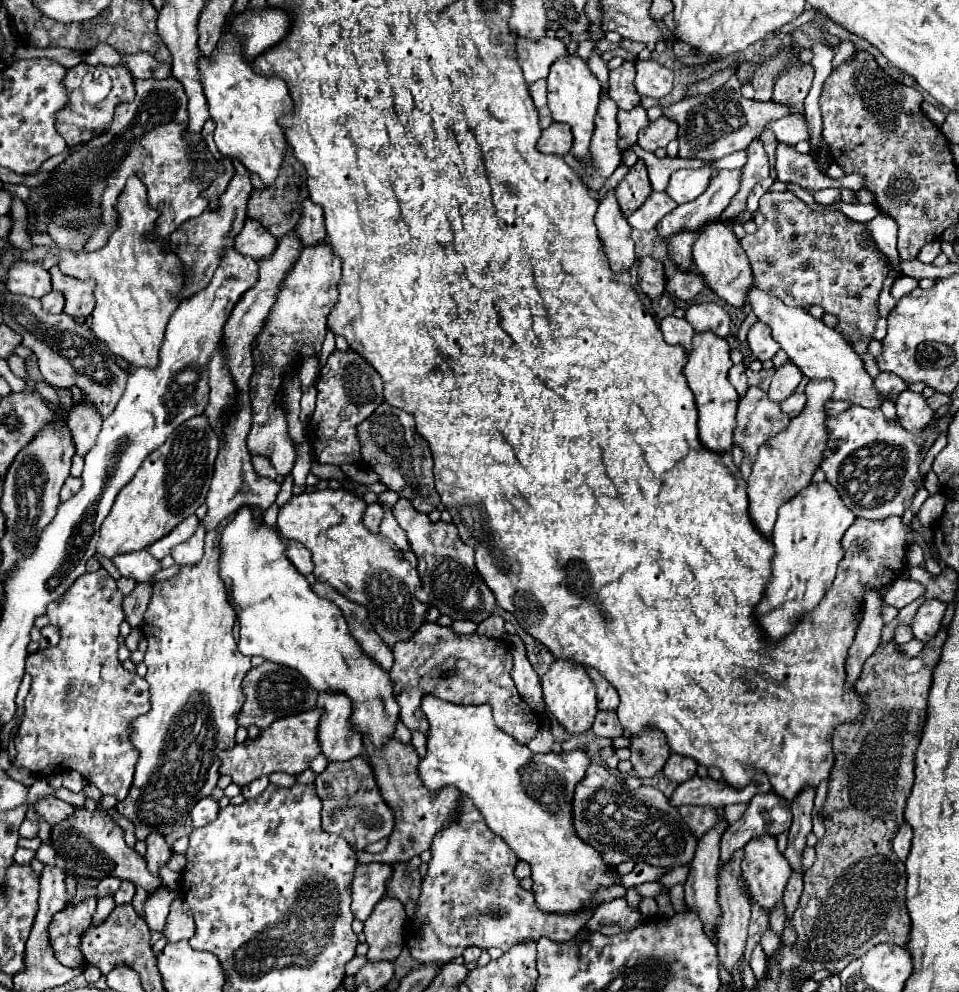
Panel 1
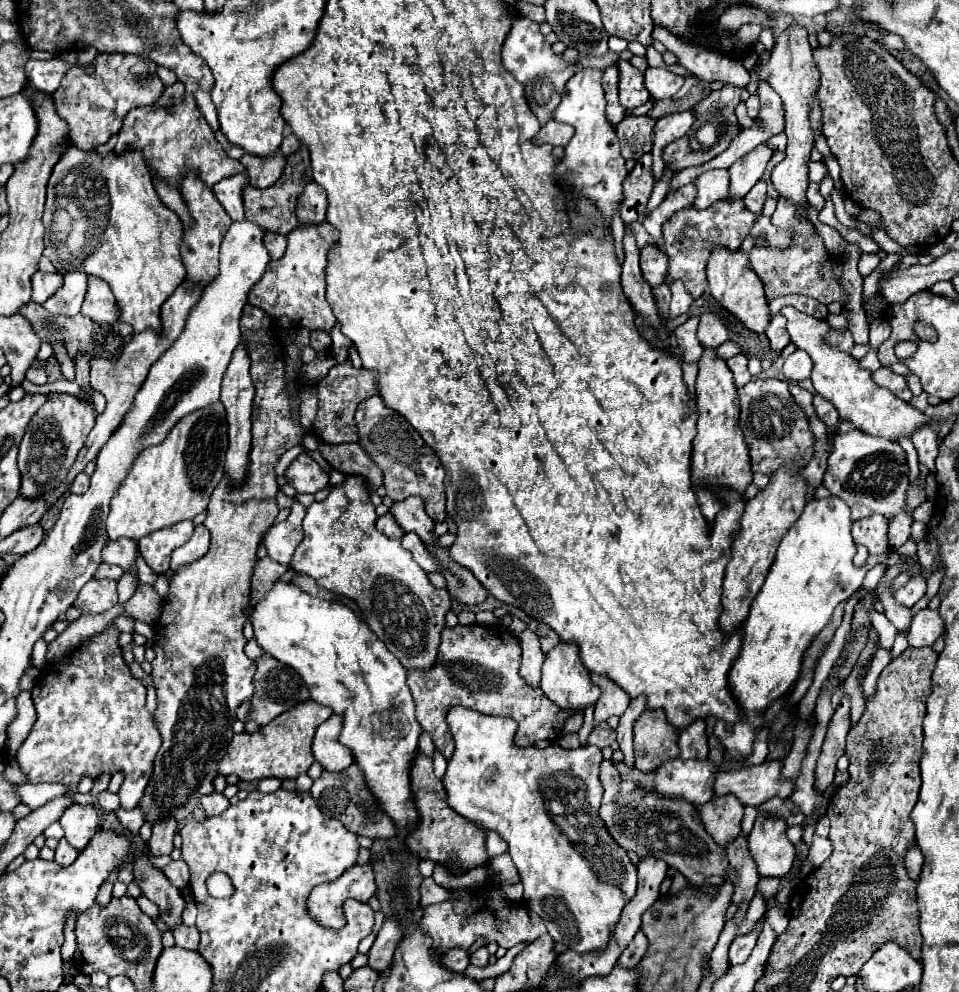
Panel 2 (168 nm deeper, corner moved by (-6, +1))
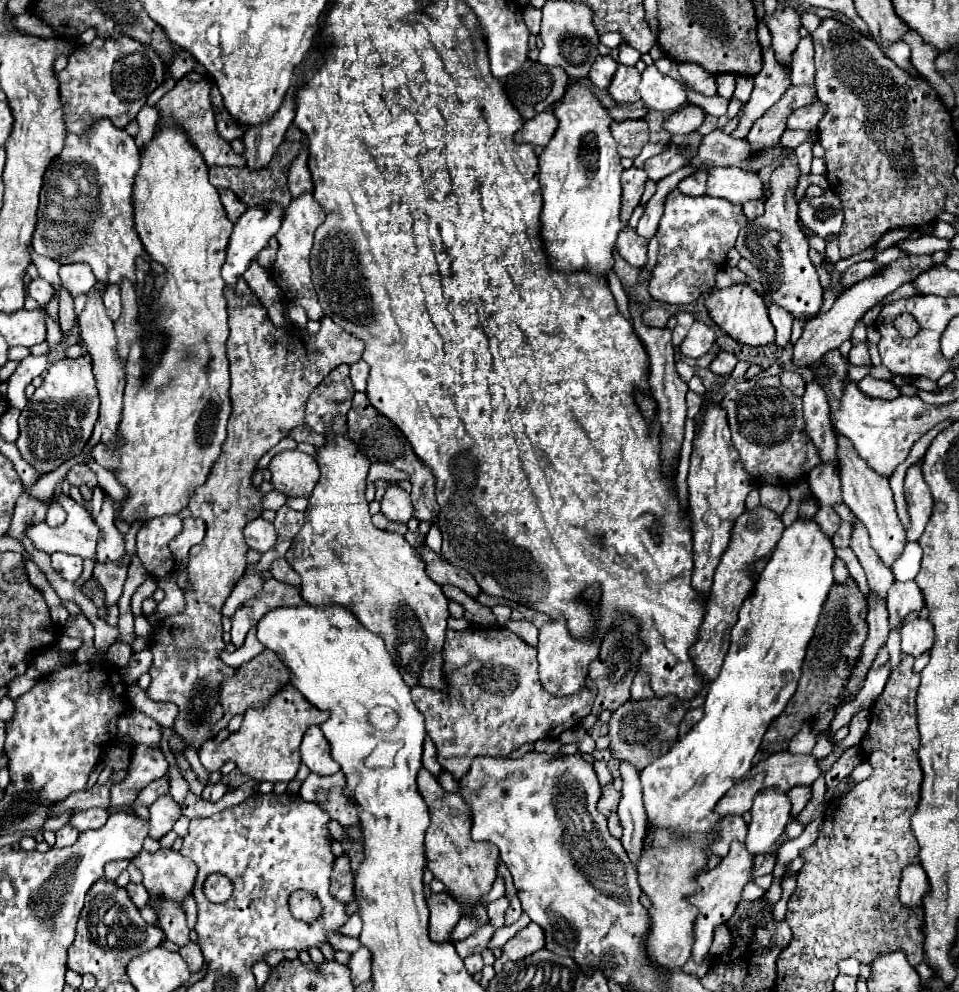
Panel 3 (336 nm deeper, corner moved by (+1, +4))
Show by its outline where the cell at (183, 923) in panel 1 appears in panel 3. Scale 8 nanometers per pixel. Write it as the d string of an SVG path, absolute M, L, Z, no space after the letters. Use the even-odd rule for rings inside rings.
M190 942L190 944L186 944L184 948L180 948L180 956L182 956L184 962L188 964L190 974L196 974L196 972L202 970L202 966L204 966L204 958L202 958L202 952L200 952L198 944Z

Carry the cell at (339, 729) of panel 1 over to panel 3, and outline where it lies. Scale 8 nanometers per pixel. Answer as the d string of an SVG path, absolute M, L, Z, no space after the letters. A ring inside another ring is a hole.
M310 726L306 730L302 746L300 746L300 758L310 768L310 772L320 776L336 774L340 770L340 764L334 762L330 756L330 746L324 740L320 726Z

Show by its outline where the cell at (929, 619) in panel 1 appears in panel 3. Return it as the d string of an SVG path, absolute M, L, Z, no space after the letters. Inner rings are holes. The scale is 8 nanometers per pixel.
M916 618L916 620L906 622L902 626L900 638L902 638L902 652L918 658L918 656L922 656L924 652L928 652L932 648L934 628L928 620Z

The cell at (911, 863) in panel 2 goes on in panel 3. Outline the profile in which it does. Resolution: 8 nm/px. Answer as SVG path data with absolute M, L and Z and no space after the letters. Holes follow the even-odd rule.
M920 864L906 866L902 872L902 884L900 884L900 900L904 908L922 906L922 898L928 892L930 892L930 884L922 866Z

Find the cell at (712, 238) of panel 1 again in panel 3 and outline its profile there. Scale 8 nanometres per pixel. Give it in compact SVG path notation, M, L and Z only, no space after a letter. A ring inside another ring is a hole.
M734 284L730 288L724 290L714 290L708 294L706 298L706 308L710 318L736 342L746 344L746 346L766 346L772 344L776 338L774 326L768 318L768 308L766 302L758 296L758 292L754 292L752 288L748 288L746 284Z

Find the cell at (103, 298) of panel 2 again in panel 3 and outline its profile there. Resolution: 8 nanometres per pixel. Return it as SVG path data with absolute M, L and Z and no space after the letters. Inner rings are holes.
M108 284L106 292L104 292L104 306L106 306L106 314L110 320L118 320L120 316L120 286L116 284Z

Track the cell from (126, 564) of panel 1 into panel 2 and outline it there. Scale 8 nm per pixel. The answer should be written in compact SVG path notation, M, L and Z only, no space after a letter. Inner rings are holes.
M119 539L117 543L105 545L103 551L103 561L111 565L119 565L123 571L131 571L137 563L139 557L139 547L131 539Z

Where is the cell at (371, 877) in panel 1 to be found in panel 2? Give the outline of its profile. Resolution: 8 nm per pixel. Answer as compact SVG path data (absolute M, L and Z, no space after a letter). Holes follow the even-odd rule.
M353 865L339 879L331 883L321 883L311 891L307 899L309 915L313 915L321 925L341 929L346 924L343 901L357 899L361 903L369 903L369 899L375 897L375 891L377 887L373 865Z

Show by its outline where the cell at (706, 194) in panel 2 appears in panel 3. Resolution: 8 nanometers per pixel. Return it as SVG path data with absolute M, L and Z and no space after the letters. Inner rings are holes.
M712 168L706 194L740 206L750 200L766 200L764 182L760 176L742 172L740 168Z

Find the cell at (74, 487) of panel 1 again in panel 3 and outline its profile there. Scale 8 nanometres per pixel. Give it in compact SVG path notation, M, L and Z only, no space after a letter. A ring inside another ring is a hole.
M76 464L74 468L70 468L70 472L68 472L66 478L68 478L68 482L74 484L74 486L82 486L82 484L86 484L86 486L94 488L94 486L98 484L96 474L94 474L86 464Z

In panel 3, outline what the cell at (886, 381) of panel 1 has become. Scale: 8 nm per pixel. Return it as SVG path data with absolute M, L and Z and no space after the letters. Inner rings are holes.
M866 376L864 380L858 382L858 388L870 396L870 398L880 398L880 400L894 400L900 396L898 388L892 382L884 382L884 380L876 380L872 376Z

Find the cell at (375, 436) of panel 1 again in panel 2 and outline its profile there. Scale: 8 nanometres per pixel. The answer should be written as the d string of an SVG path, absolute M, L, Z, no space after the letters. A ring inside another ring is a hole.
M371 397L355 413L359 427L359 445L383 471L383 485L387 497L393 501L403 501L409 495L417 495L425 503L425 511L433 521L445 519L445 487L443 487L443 465L439 455L421 439L421 435L409 425L409 421L397 411L389 409L381 397Z

